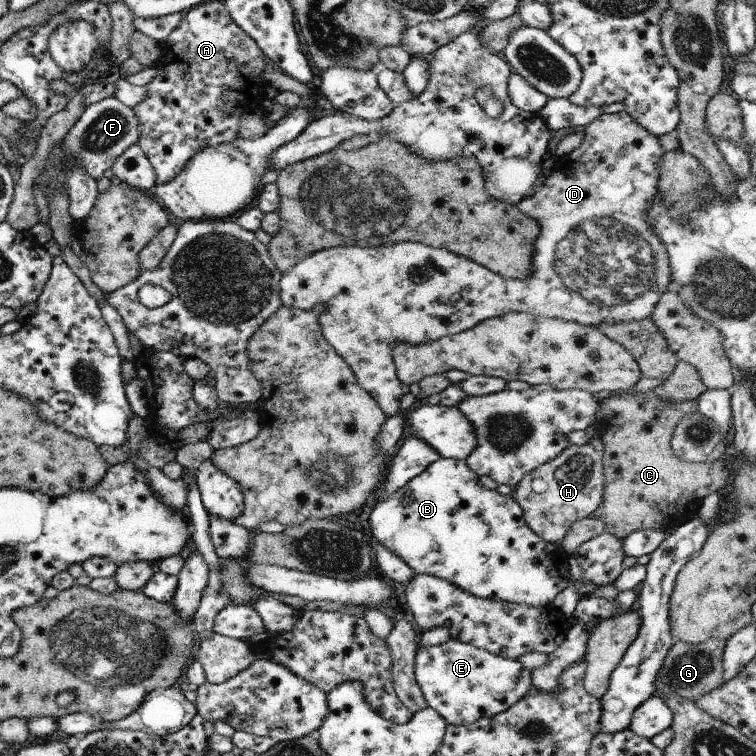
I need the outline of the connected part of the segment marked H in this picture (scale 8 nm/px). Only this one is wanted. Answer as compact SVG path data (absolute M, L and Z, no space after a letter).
M598 421L593 426L595 433L588 443L584 444L584 446L570 444L562 450L557 458L526 474L524 479L513 490L512 497L522 508L526 525L545 542L551 544L561 543L570 526L576 520L593 516L594 512L602 504L605 486L605 473L603 472L604 444L601 440L602 426Z

